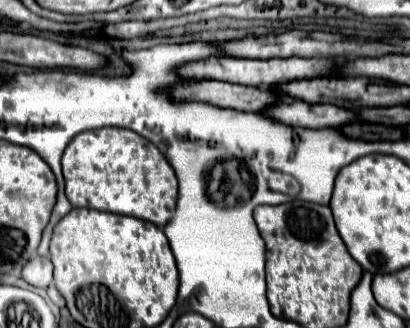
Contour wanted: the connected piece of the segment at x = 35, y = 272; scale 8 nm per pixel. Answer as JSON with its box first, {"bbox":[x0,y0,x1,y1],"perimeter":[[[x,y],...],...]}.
{"bbox":[22,257,52,287],"perimeter":[[[34,257],[22,269],[22,279],[32,287],[52,285],[52,261],[48,257]]]}

